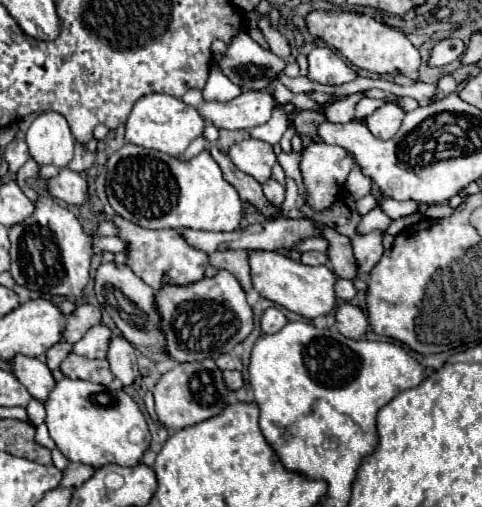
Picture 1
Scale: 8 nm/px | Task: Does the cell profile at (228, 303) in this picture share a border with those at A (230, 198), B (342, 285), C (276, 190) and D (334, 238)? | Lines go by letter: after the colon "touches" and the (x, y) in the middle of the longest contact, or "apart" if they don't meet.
A: apart
B: apart
C: apart
D: apart

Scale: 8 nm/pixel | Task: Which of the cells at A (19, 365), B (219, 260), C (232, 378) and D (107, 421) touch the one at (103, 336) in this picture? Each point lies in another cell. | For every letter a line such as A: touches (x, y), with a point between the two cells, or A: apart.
A: apart
B: apart
C: apart
D: apart

